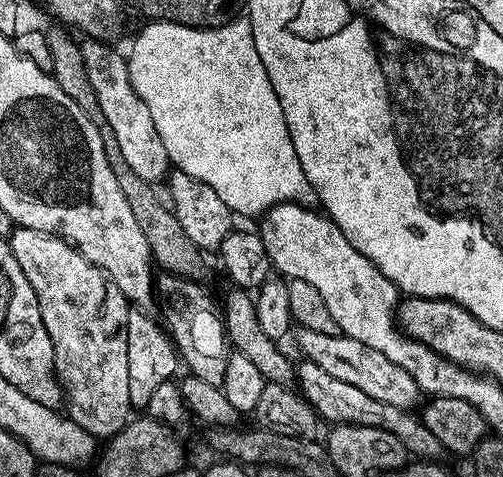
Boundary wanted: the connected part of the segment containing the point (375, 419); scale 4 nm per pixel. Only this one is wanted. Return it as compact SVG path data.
M301 360L296 367L296 383L298 383L299 392L315 409L317 416L325 422L330 421L331 424L350 423L358 425L370 425L374 428L386 429L390 433L394 433L403 445L409 451L411 456L415 458L432 461L439 458L439 454L443 454L443 447L438 437L434 435L421 422L421 420L405 408L389 405L384 401L377 401L374 397L369 397L362 389L357 389L354 385L349 385L346 381L340 381L337 378L330 377L330 373L326 373L324 369L314 365L308 360Z

